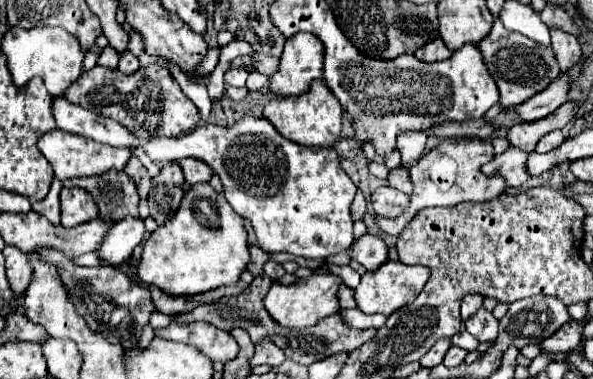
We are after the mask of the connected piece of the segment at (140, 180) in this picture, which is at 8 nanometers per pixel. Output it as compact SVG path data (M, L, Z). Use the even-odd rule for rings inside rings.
M132 156L130 162L126 164L124 172L134 180L134 184L136 184L136 188L138 188L138 196L140 196L140 198L146 198L146 194L148 194L148 190L150 190L150 174L148 174L148 170L142 166L142 162L140 162L136 156Z

